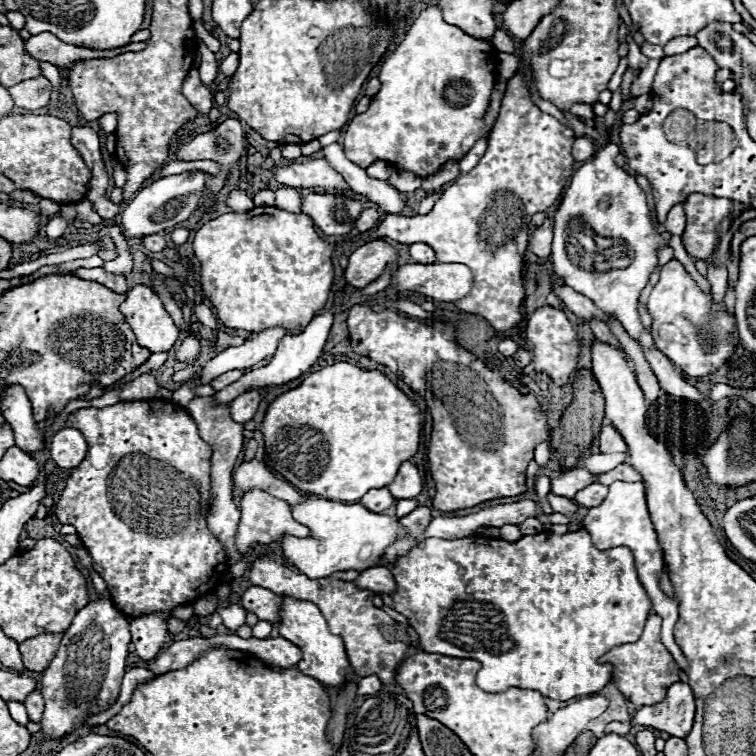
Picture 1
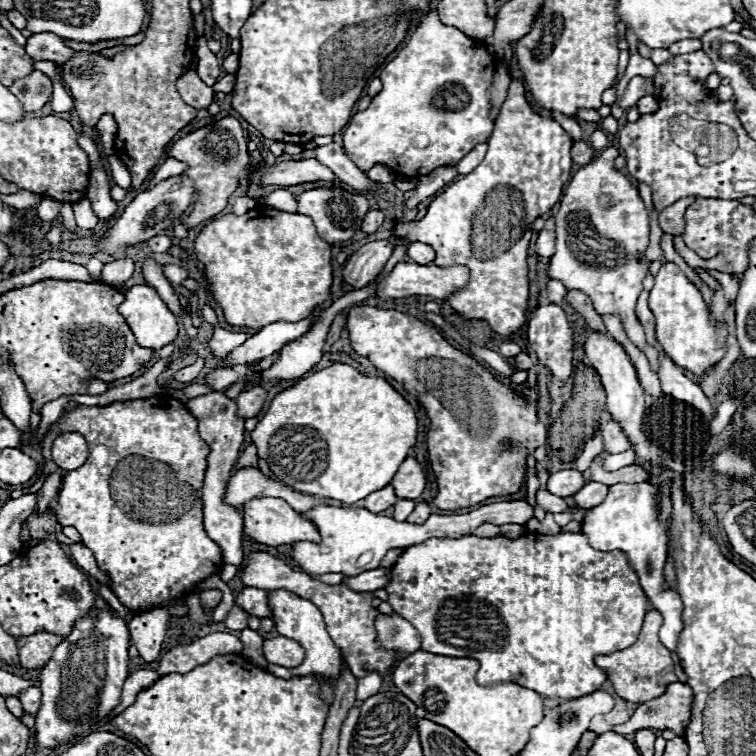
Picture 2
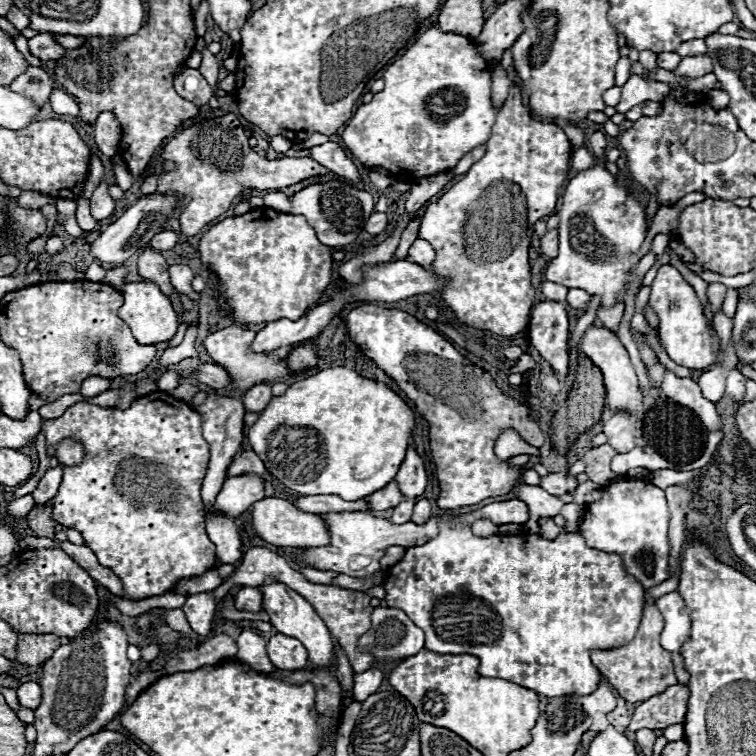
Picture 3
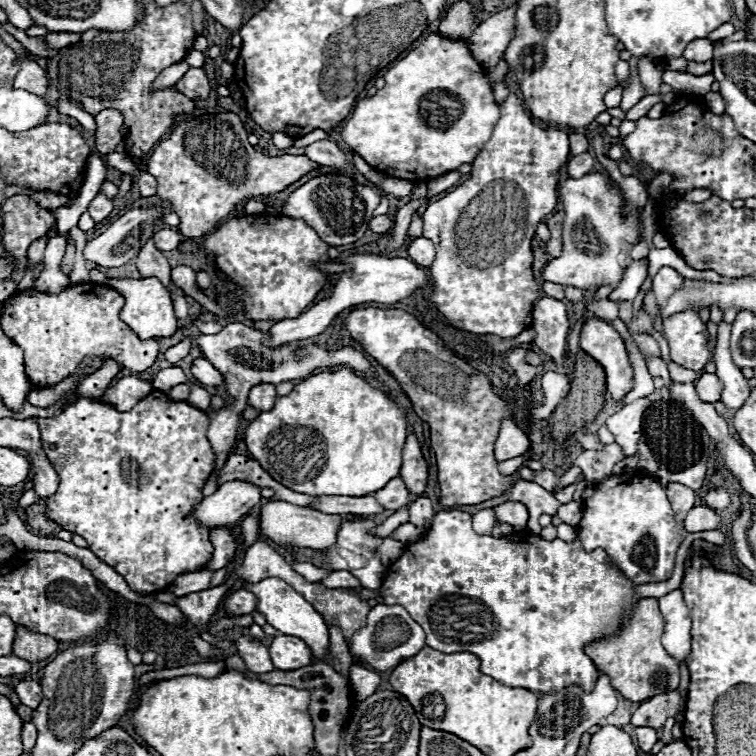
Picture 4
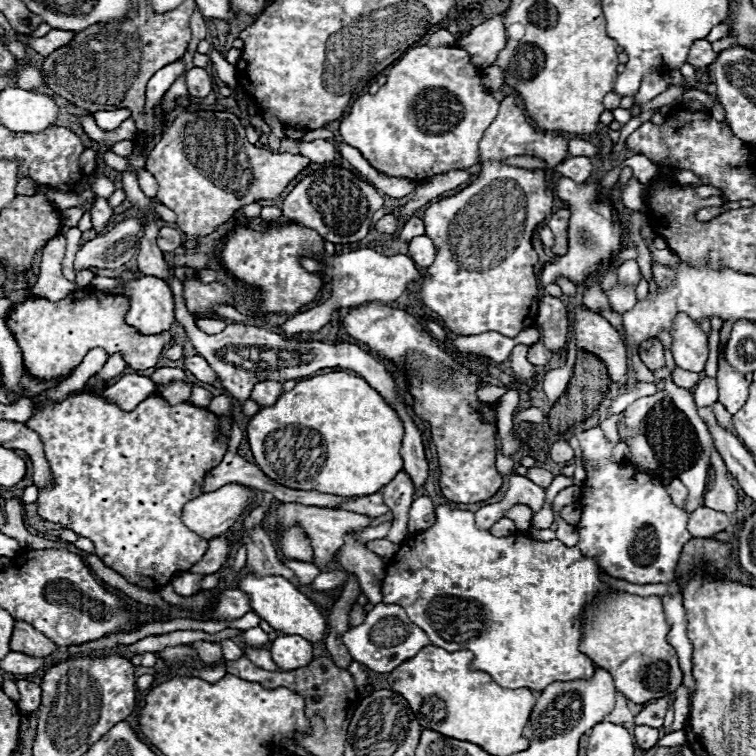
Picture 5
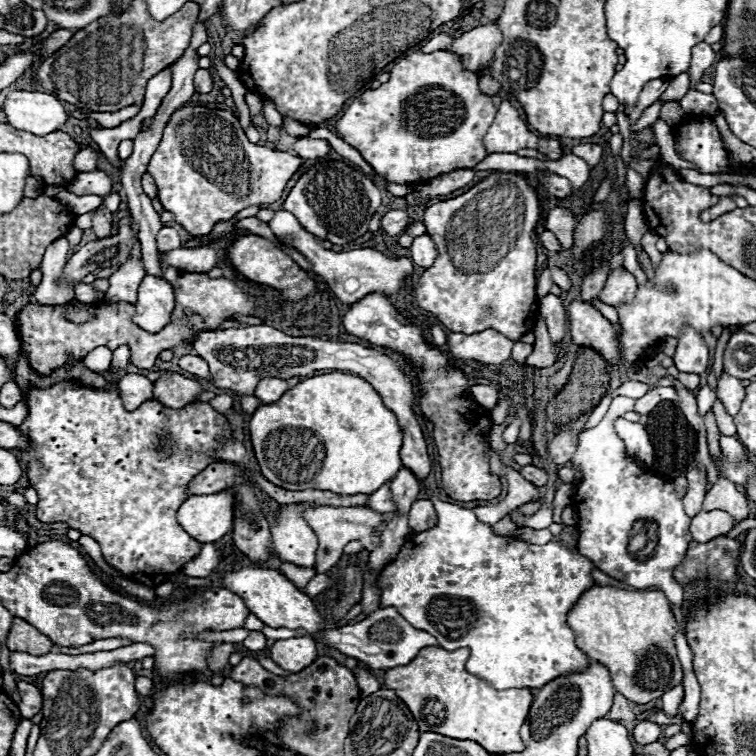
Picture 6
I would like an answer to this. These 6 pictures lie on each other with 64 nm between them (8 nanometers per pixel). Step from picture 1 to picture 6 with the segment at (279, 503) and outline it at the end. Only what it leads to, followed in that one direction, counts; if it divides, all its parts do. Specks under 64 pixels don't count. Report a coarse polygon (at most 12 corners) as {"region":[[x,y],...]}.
{"region":[[366,506],[310,508],[316,572],[328,572],[348,542],[380,544],[382,514]]}

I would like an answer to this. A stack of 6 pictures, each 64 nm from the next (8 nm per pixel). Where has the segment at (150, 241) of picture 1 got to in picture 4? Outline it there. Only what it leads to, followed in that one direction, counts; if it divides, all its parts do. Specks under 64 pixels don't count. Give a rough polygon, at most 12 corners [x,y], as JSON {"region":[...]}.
{"region":[[172,228],[154,234],[158,250],[176,250],[180,232]]}

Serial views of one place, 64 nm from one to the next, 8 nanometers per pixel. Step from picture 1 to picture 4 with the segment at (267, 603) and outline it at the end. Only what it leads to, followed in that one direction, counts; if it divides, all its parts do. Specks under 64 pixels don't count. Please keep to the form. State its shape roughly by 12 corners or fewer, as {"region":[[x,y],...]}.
{"region":[[236,590],[222,602],[228,616],[244,616],[256,610],[256,596]]}

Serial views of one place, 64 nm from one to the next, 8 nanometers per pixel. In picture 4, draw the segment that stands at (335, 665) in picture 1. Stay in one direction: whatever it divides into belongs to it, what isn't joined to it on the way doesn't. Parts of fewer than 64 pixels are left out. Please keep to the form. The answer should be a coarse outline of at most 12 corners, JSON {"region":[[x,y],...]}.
{"region":[[280,578],[246,582],[256,610],[282,634],[328,652],[328,624]]}

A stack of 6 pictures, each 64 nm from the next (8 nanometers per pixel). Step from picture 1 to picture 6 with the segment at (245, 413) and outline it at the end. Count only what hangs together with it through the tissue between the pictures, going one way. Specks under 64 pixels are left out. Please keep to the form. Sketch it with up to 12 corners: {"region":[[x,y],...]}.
{"region":[[262,378],[254,396],[272,404],[288,392],[282,378]]}

